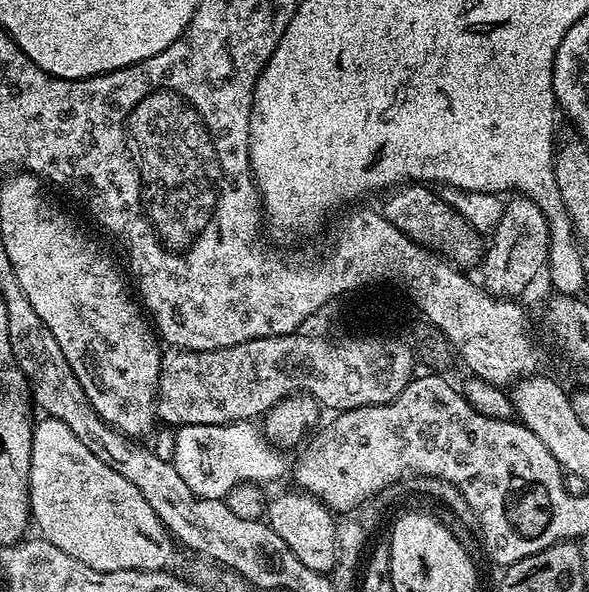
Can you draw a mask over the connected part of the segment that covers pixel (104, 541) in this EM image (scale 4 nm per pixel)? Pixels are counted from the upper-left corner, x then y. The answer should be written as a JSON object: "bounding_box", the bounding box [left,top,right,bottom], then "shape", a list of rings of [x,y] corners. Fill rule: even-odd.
{"bounding_box":[27,415,184,572],"shape":[[[44,415],[43,421],[33,427],[33,446],[31,447],[31,469],[27,479],[27,493],[31,499],[31,519],[34,527],[39,527],[38,535],[47,540],[57,550],[65,550],[85,562],[89,570],[112,572],[113,570],[161,570],[175,572],[183,564],[184,553],[167,527],[157,518],[153,506],[145,502],[145,494],[121,478],[117,470],[105,466],[97,454],[91,453],[78,439],[65,422]]]}

